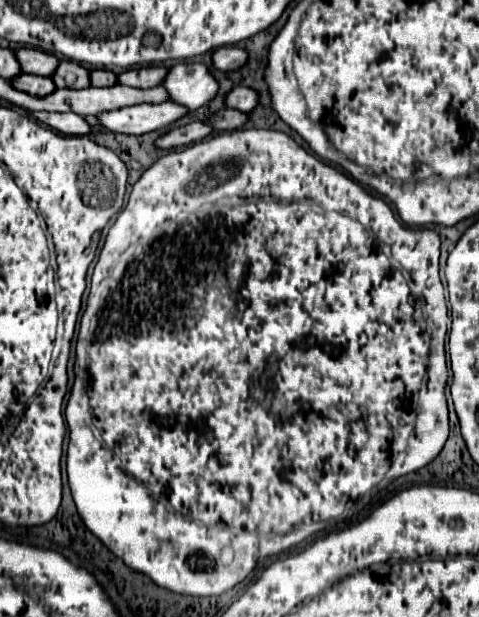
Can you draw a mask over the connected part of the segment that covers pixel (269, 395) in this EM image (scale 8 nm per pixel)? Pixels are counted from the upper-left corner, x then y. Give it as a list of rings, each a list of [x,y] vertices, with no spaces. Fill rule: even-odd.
[[[252,128],[252,130],[217,132],[210,135],[210,138],[207,137],[200,142],[196,142],[196,144],[190,144],[186,148],[174,150],[174,152],[158,158],[140,176],[140,180],[134,184],[126,208],[118,214],[114,226],[108,230],[104,248],[100,252],[98,264],[94,268],[92,294],[88,296],[86,312],[82,314],[82,320],[80,320],[80,332],[78,332],[78,344],[76,344],[76,366],[74,366],[76,382],[74,382],[68,406],[66,406],[66,422],[68,422],[68,428],[70,428],[70,442],[68,442],[68,454],[66,454],[66,470],[68,470],[68,482],[70,482],[70,490],[72,490],[78,514],[82,516],[84,524],[88,526],[88,530],[94,536],[98,536],[114,552],[114,556],[122,558],[126,566],[130,566],[136,572],[146,574],[158,586],[168,588],[168,590],[172,590],[176,594],[218,596],[218,594],[224,594],[226,590],[232,590],[236,584],[240,584],[254,570],[254,566],[257,566],[258,563],[270,557],[277,557],[280,553],[297,546],[314,534],[322,530],[324,531],[330,526],[334,526],[334,524],[336,525],[338,521],[324,520],[340,516],[346,508],[350,508],[352,505],[360,505],[354,504],[354,502],[358,498],[362,498],[372,486],[376,486],[384,478],[386,472],[388,472],[386,477],[389,474],[390,476],[402,476],[402,474],[414,472],[414,470],[430,464],[440,454],[440,450],[442,450],[442,446],[444,446],[444,442],[448,438],[448,406],[446,406],[444,386],[447,385],[449,377],[445,352],[445,338],[449,329],[449,317],[446,299],[444,294],[442,294],[438,258],[440,258],[440,236],[434,230],[406,228],[404,224],[400,224],[396,220],[392,208],[382,198],[368,194],[360,184],[350,180],[346,174],[342,174],[334,166],[324,164],[320,158],[316,158],[314,154],[304,150],[300,144],[296,144],[284,132],[256,130],[256,128]],[[202,184],[218,184],[218,192],[216,194],[220,194],[222,198],[236,196],[236,198],[252,200],[254,204],[238,202],[236,206],[222,206],[222,208],[212,208],[212,206],[194,208],[194,196],[202,196],[202,194],[200,194],[200,190],[192,190],[192,188],[202,188]],[[88,406],[90,406],[90,412],[92,412],[92,424],[100,430],[102,442],[96,440],[92,430],[90,430]]]

